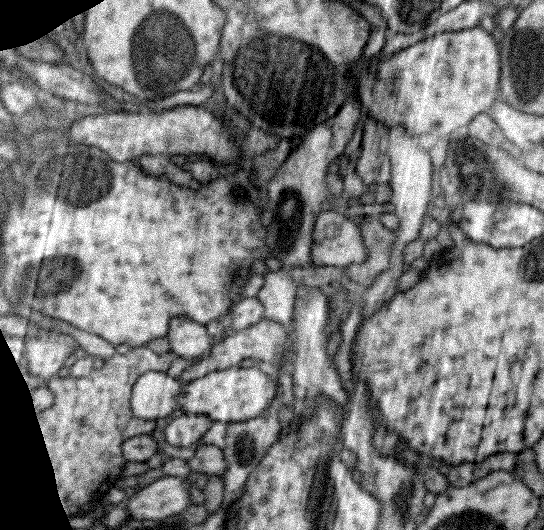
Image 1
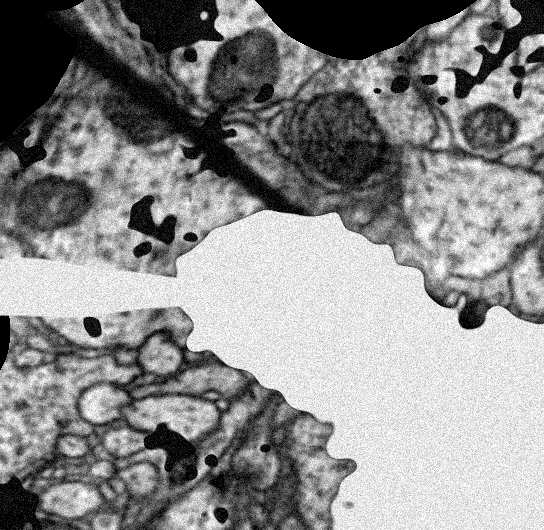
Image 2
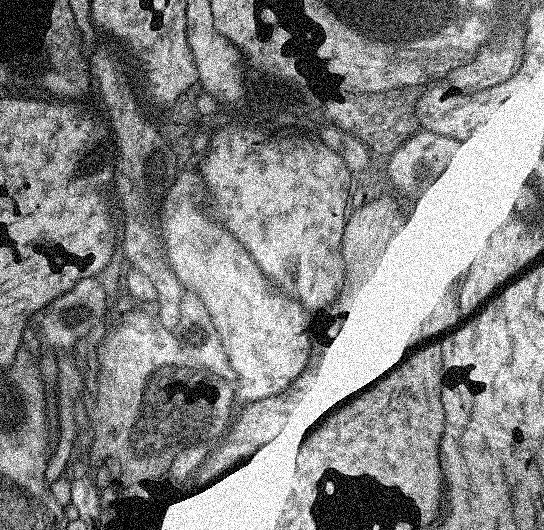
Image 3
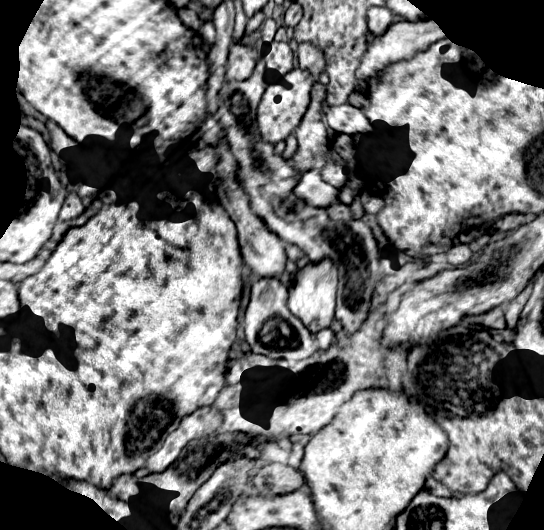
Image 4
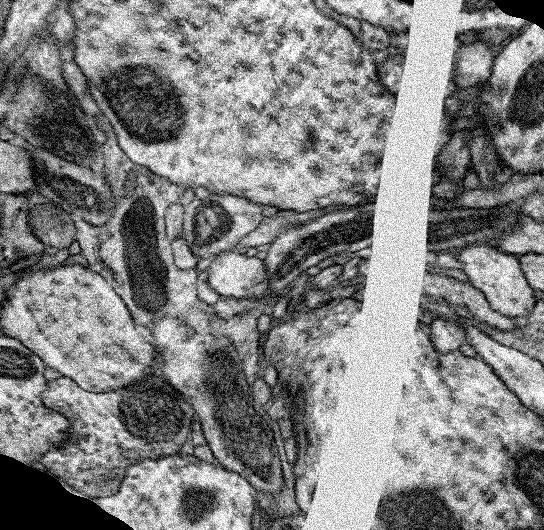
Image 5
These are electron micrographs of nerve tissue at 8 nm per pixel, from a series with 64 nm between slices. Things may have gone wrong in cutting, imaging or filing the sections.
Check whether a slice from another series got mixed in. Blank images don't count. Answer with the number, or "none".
3

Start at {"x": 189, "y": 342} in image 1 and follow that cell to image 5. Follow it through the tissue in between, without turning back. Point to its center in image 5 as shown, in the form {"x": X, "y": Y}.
{"x": 448, "y": 334}

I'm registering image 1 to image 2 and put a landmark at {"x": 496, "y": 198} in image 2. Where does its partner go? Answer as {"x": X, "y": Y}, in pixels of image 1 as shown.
{"x": 442, "y": 65}

